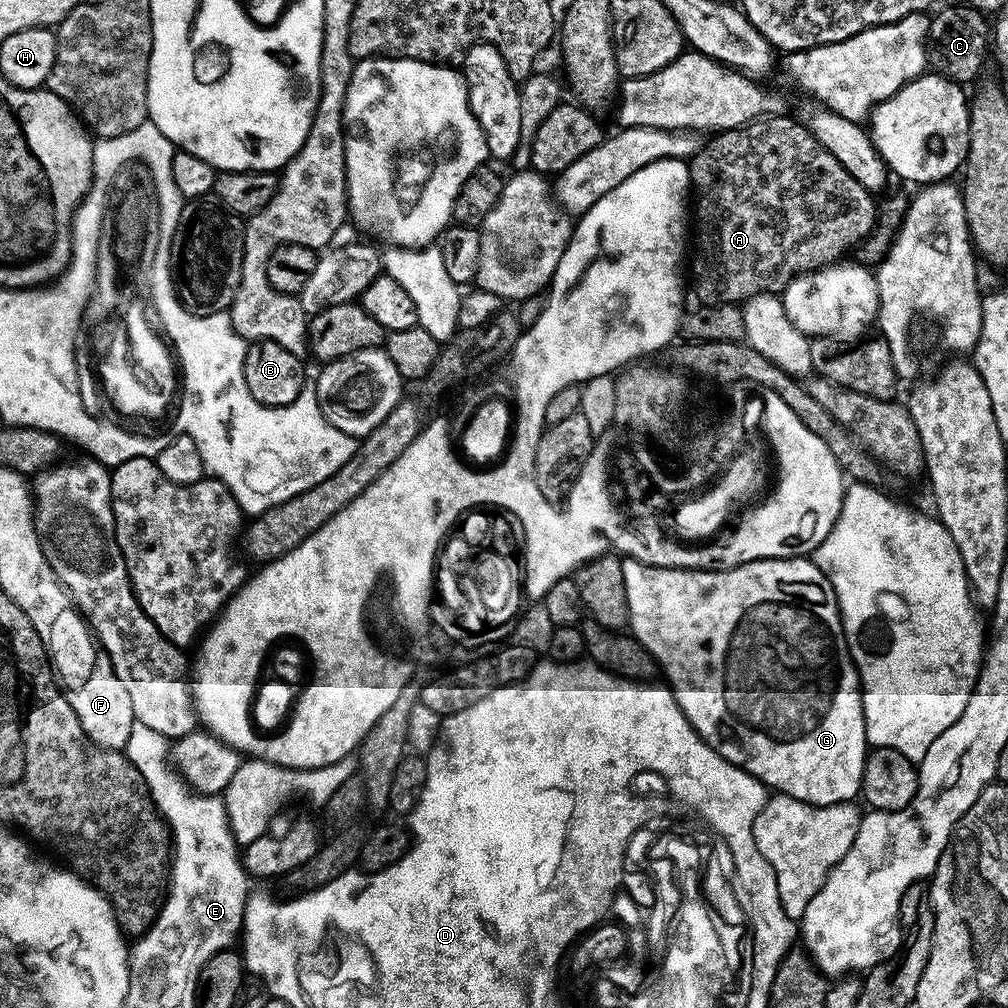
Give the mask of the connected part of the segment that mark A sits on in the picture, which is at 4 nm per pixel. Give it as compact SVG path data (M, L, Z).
M768 114L761 119L753 120L751 124L746 124L743 128L729 128L713 135L709 139L712 141L709 144L707 141L700 151L691 157L688 165L691 176L691 191L696 192L694 247L690 252L690 284L692 280L697 294L701 296L701 301L704 304L736 304L747 300L750 296L755 296L758 292L783 293L786 285L794 277L805 272L814 272L818 268L825 268L828 264L843 261L847 257L844 255L847 252L849 255L861 240L871 234L872 227L876 225L878 204L877 201L872 201L875 200L873 193L865 190L862 182L858 182L858 178L850 175L846 166L842 166L842 162L838 162L838 158L834 158L834 154L830 154L830 150L822 147L801 121L799 124L798 121L791 120L788 116L772 115L776 114Z

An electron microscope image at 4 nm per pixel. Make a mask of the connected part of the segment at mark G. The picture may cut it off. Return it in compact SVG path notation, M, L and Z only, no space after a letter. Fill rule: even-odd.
M791 556L781 560L755 560L737 568L663 568L653 564L643 564L640 560L621 559L622 574L626 582L626 602L631 635L636 637L652 657L656 659L659 671L664 672L667 687L672 689L674 698L686 714L690 726L722 758L744 768L754 778L761 780L769 789L777 793L793 796L817 808L827 804L846 804L861 795L860 783L864 758L870 751L866 722L864 721L864 694L860 690L860 676L856 673L856 663L848 652L844 637L844 621L840 619L840 607L834 590L811 559Z

